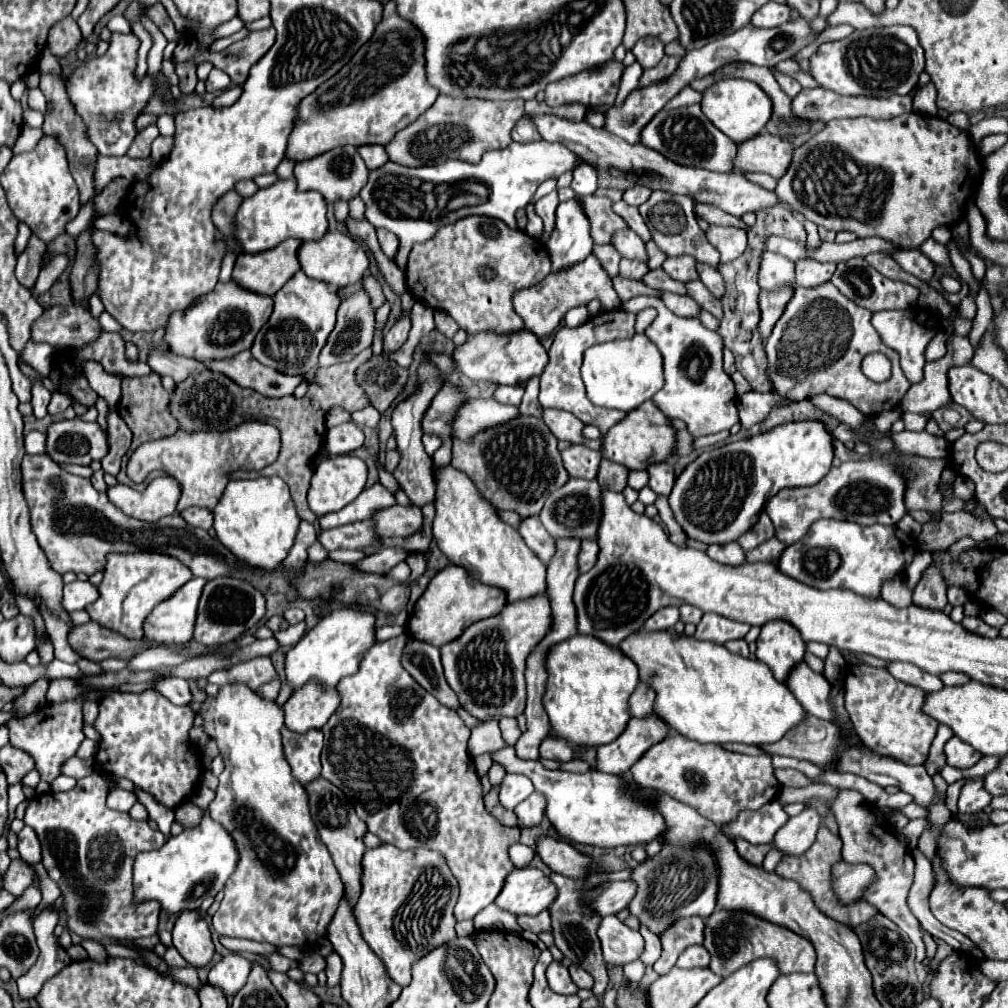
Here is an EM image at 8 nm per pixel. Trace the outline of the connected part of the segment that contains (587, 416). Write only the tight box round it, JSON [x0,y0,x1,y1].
[539,309,635,433]

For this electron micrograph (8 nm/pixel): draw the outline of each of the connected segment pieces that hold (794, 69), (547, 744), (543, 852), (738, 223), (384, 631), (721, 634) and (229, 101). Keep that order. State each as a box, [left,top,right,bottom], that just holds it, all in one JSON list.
[[773,59,801,79],[539,737,573,763],[537,837,589,877],[695,205,747,229],[375,625,405,643],[693,613,749,643],[213,86,243,107]]

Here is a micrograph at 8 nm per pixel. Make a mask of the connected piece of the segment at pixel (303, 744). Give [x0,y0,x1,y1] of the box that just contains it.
[281,729,323,783]

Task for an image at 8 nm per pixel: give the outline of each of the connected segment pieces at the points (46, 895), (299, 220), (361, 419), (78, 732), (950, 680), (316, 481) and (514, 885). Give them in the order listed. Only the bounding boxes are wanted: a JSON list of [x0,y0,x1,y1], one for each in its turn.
[[31,862,61,919],[237,177,327,253],[352,405,381,428],[9,699,85,783],[941,671,969,685],[309,455,367,515],[495,867,557,915]]

